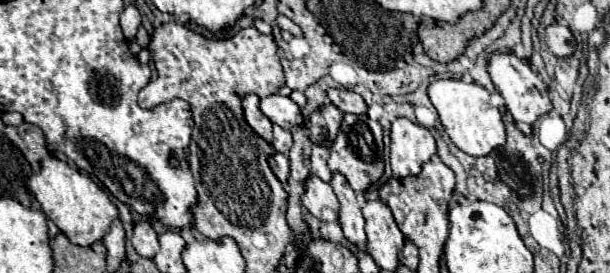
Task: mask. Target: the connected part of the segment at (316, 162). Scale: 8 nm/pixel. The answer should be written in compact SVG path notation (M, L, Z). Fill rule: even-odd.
M314 145L312 155L310 155L310 171L318 175L322 181L330 181L330 175L332 175L326 165L326 159L328 159L328 147Z

